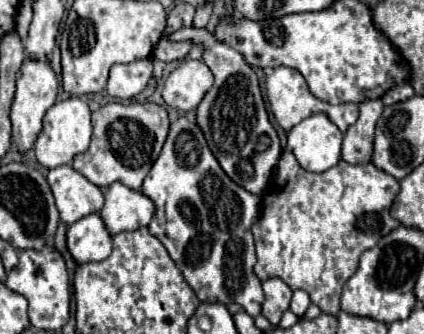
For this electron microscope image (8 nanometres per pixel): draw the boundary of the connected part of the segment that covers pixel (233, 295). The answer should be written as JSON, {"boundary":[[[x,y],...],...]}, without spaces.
{"boundary":[[[177,118],[165,146],[151,166],[141,192],[155,204],[149,232],[161,240],[201,302],[239,304],[249,316],[261,314],[263,288],[253,266],[251,224],[259,218],[261,198],[235,184],[211,154],[195,122]]]}

